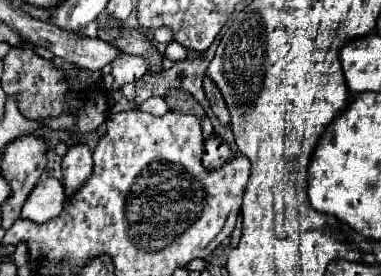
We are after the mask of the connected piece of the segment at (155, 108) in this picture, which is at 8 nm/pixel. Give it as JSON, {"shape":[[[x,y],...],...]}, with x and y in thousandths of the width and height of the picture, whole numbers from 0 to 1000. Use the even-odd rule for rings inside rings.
{"shape":[[[396,351],[367,377],[367,399],[378,402],[378,409],[394,409],[420,424],[436,413],[446,395],[428,355]]]}

